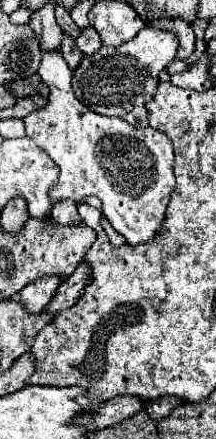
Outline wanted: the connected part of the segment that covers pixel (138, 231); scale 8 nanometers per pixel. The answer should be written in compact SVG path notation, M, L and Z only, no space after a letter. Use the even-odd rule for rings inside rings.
M42 46L40 50L42 50L42 64L38 74L42 82L50 86L50 96L46 106L42 106L40 110L34 110L24 118L24 126L26 126L26 136L32 138L40 148L44 148L60 168L58 184L50 192L52 204L58 202L60 198L70 198L74 202L80 202L86 196L98 196L104 206L104 216L110 220L114 230L126 238L130 246L148 244L152 238L156 238L156 232L162 230L162 224L166 218L166 206L174 190L172 142L164 132L154 130L150 126L136 128L120 118L110 118L84 108L74 96L74 90L70 86L72 70L64 62L62 54L58 50L44 50Z

